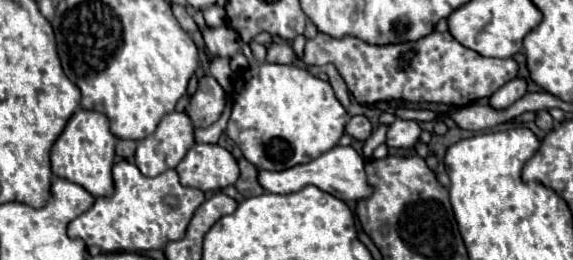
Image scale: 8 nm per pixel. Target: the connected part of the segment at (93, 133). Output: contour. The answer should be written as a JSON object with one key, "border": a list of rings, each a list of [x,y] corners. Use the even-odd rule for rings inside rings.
{"border":[[[77,109],[67,121],[63,133],[51,147],[51,169],[55,177],[63,177],[85,187],[93,197],[107,197],[113,193],[111,167],[115,159],[117,137],[109,129],[109,121],[99,111]]]}

